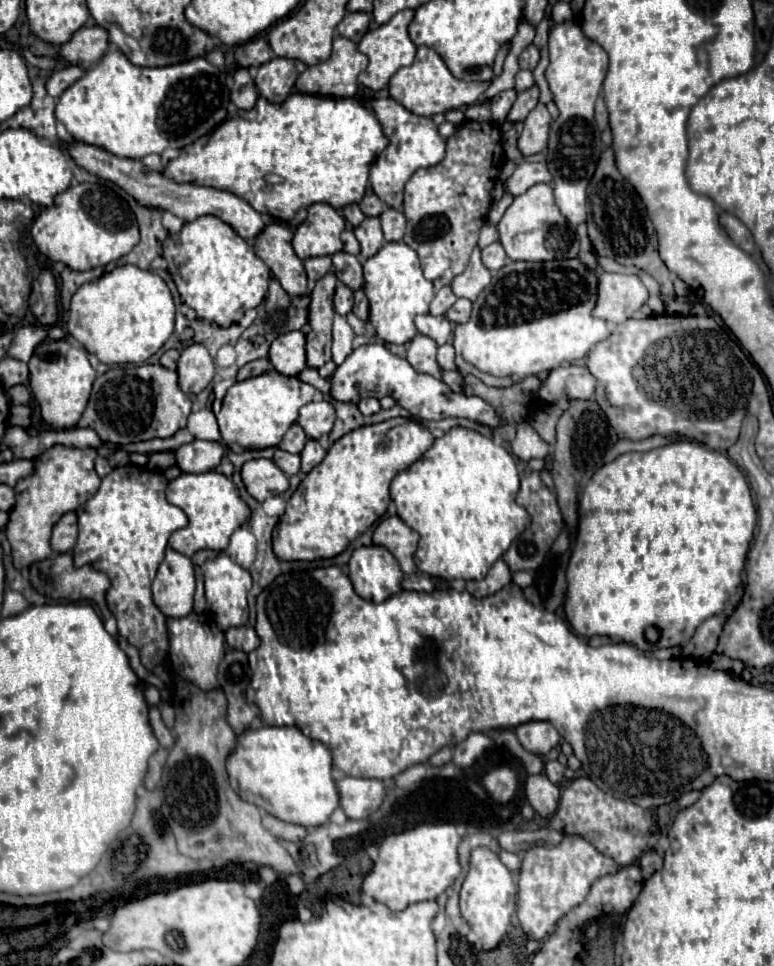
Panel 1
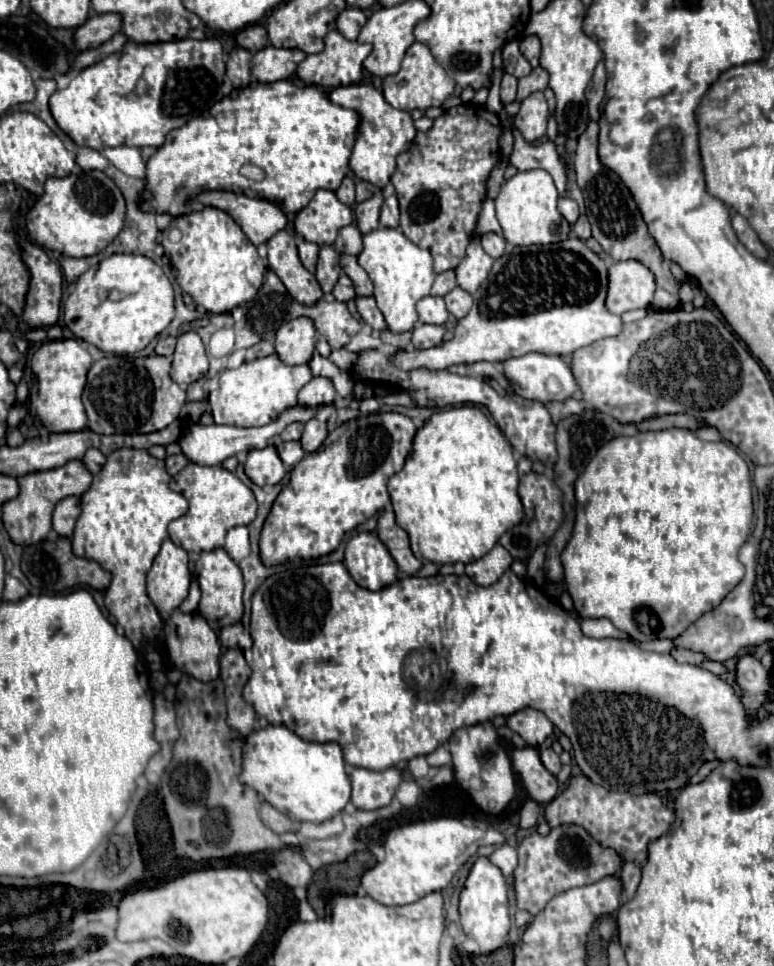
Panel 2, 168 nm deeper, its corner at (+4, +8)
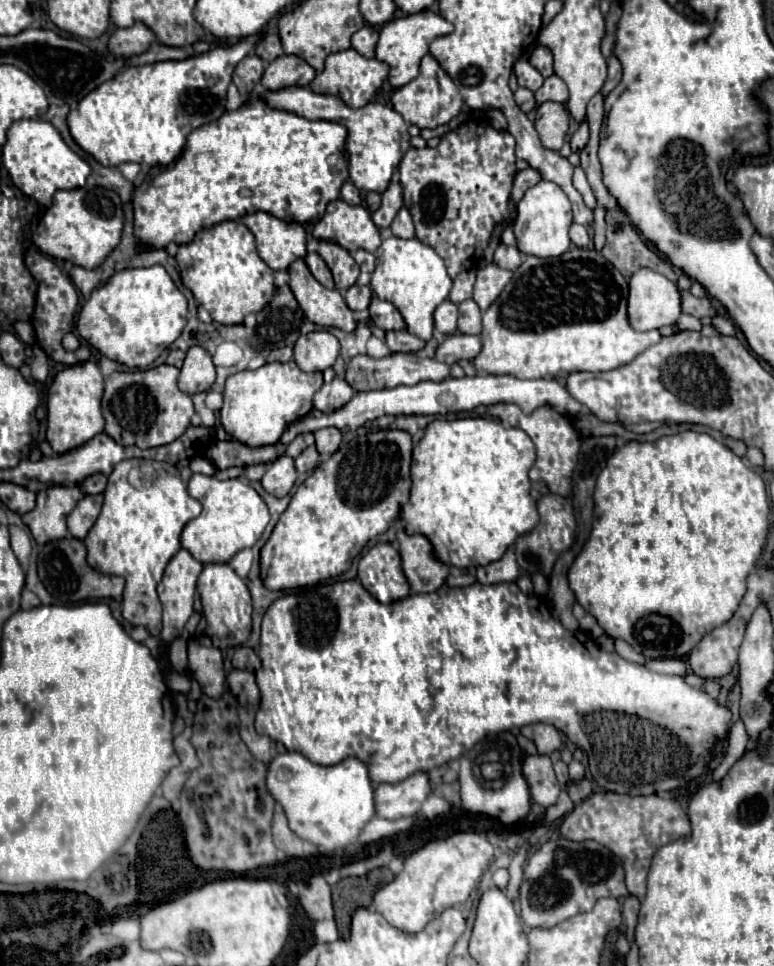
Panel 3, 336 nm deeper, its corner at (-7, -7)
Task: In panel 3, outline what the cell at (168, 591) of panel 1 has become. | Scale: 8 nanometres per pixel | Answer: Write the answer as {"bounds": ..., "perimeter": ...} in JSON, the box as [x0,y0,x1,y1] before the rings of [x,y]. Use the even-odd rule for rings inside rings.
{"bounds":[158,549,202,643],"perimeter":[[[180,549],[164,569],[164,577],[158,585],[158,597],[164,609],[160,639],[170,643],[182,635],[182,629],[194,613],[196,579],[202,573],[202,563],[196,561],[186,549]]]}

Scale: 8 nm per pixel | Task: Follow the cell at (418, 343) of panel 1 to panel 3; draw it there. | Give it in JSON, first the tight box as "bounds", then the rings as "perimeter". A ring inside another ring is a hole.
{"bounds":[436,333,482,363],"perimeter":[[[454,333],[448,335],[436,351],[436,359],[442,363],[458,363],[458,361],[472,361],[482,349],[482,341],[478,335],[462,335]]]}

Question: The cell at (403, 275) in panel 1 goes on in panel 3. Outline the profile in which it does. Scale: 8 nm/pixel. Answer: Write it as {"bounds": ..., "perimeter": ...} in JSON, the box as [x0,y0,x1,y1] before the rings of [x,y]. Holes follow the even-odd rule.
{"bounds":[370,237,452,341],"perimeter":[[[388,237],[382,241],[382,245],[376,251],[378,265],[372,273],[370,287],[376,293],[380,301],[392,303],[408,323],[408,333],[430,341],[434,335],[434,309],[448,299],[448,293],[452,289],[452,279],[446,273],[444,261],[438,257],[438,253],[424,245],[418,239],[398,239]]]}

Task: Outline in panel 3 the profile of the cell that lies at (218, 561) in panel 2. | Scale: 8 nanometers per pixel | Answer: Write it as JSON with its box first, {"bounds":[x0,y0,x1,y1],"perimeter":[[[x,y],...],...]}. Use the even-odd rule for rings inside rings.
{"bounds":[198,565,252,651],"perimeter":[[[204,565],[200,577],[198,577],[198,595],[202,601],[202,611],[206,617],[206,635],[212,639],[214,647],[220,651],[226,651],[230,647],[244,645],[250,637],[250,625],[252,625],[252,603],[250,603],[250,593],[242,577],[236,575],[236,571],[230,565]]]}

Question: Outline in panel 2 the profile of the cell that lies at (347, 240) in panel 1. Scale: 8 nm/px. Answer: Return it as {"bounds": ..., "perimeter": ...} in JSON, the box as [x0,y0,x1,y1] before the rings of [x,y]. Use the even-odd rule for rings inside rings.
{"bounds":[333,224,361,256],"perimeter":[[[349,224],[349,226],[345,226],[345,228],[341,228],[339,230],[339,236],[337,236],[337,240],[335,240],[335,244],[333,244],[333,248],[337,250],[337,252],[345,252],[345,254],[353,254],[353,256],[357,256],[359,252],[361,252],[361,232],[357,230],[357,226],[353,226],[353,224]]]}

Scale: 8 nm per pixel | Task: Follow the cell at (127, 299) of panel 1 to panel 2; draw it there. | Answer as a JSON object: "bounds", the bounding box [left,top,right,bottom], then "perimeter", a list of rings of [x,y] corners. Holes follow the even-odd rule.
{"bounds":[63,254,175,354],"perimeter":[[[113,254],[101,260],[95,270],[91,268],[85,274],[81,274],[63,310],[63,322],[77,338],[97,346],[103,352],[113,352],[113,354],[141,352],[157,334],[161,334],[169,326],[173,316],[175,316],[173,286],[169,278],[153,260],[135,254]]]}

